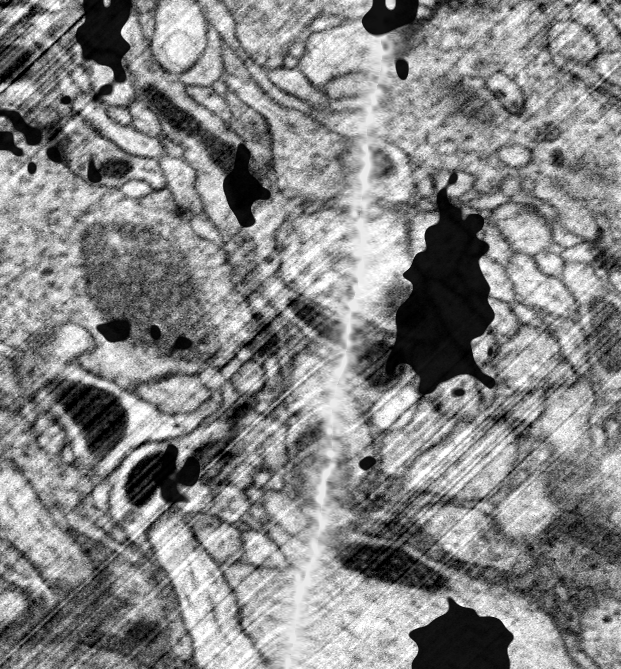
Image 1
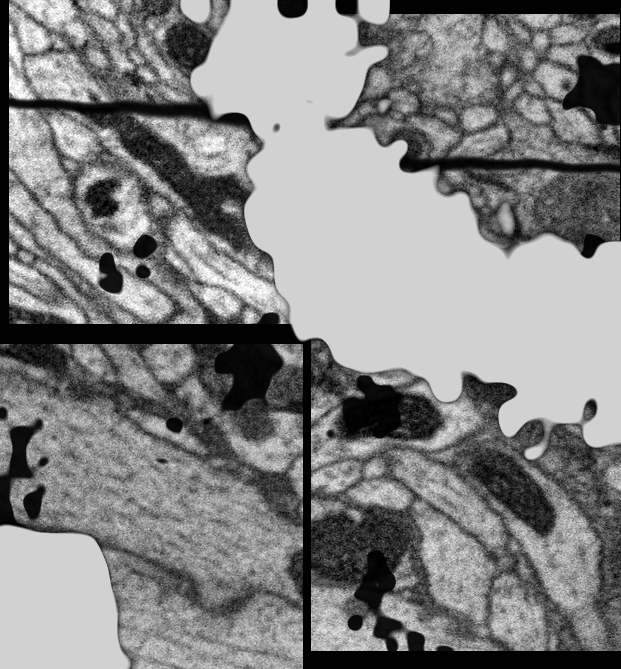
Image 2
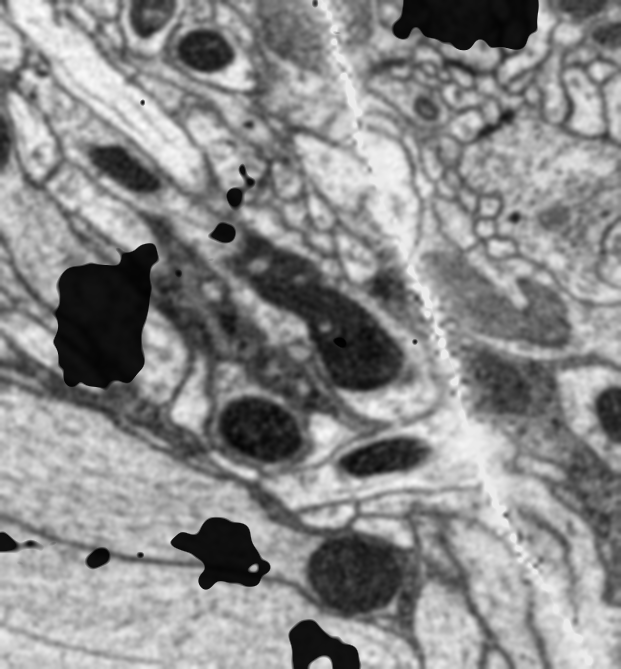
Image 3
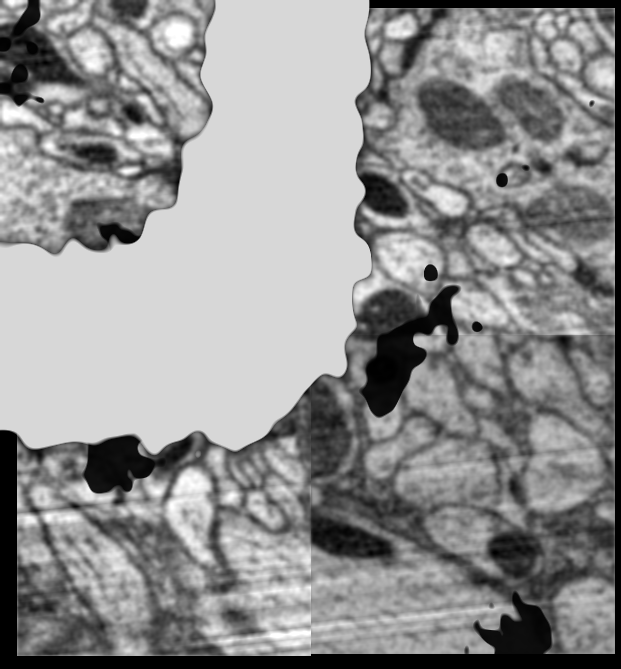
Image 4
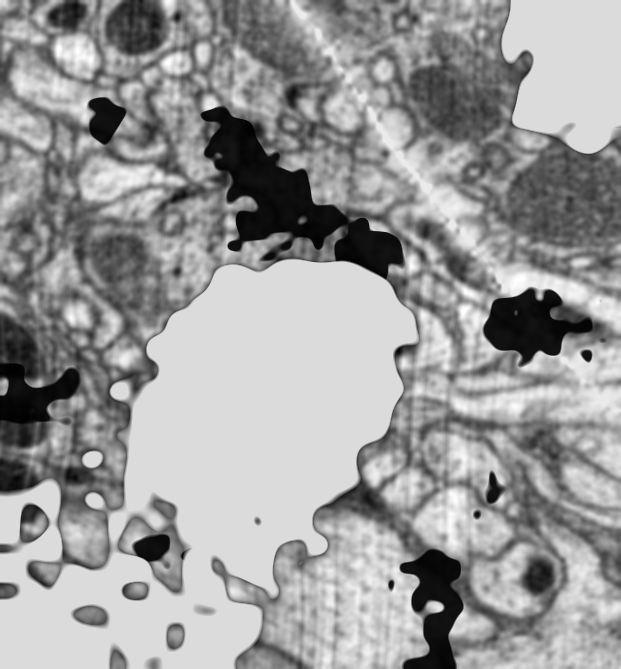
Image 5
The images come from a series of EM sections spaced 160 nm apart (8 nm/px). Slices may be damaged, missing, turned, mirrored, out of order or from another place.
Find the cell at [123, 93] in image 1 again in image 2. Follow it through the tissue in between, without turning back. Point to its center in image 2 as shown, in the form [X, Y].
[34, 38]

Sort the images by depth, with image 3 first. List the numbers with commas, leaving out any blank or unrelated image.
3, 2, 5, 4, 1

